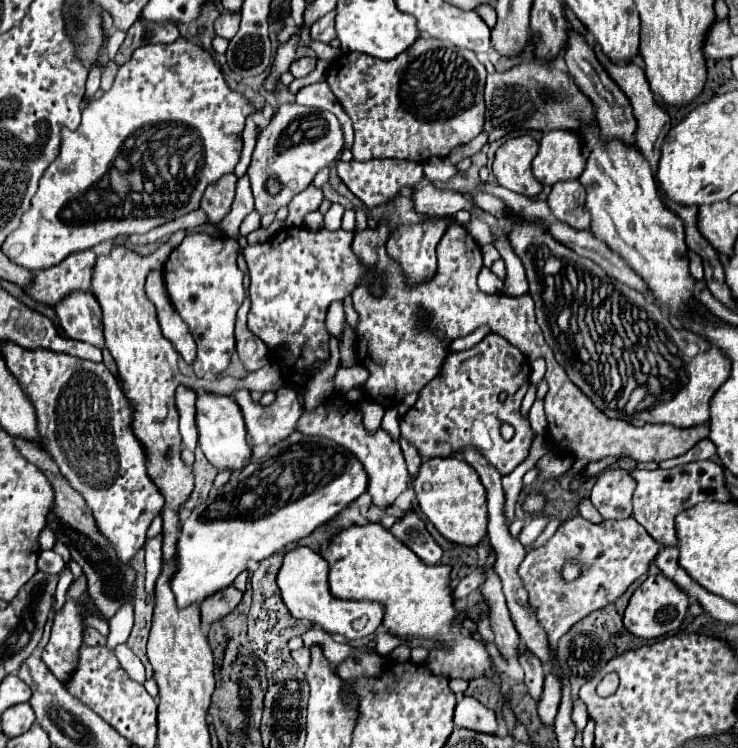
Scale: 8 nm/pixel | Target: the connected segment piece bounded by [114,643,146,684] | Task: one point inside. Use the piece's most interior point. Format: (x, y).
(133, 666)

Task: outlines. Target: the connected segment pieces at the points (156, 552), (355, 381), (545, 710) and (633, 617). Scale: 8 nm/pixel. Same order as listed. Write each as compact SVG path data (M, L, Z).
M163 534L151 538L145 542L147 554L145 554L145 564L147 564L147 578L145 578L145 590L149 596L155 596L155 582L163 570Z
M339 366L339 370L333 376L335 390L339 392L349 392L351 388L361 386L365 380L367 380L367 370L363 370L361 366L351 366L351 368Z
M547 670L543 694L541 694L539 706L537 706L539 716L541 716L541 720L545 724L553 724L557 708L559 708L559 702L561 702L561 680L559 680L559 674Z
M649 576L631 596L629 606L625 608L625 616L623 616L623 624L625 628L645 640L653 640L659 636L665 636L669 632L677 632L677 628L681 626L685 614L687 614L687 606L689 600L687 596L669 582L669 578L665 576Z

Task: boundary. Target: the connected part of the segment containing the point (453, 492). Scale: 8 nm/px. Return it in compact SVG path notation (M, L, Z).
M429 458L419 466L417 476L411 478L417 504L423 516L433 522L441 536L459 546L477 546L487 534L487 502L485 488L477 472L463 462L463 458Z

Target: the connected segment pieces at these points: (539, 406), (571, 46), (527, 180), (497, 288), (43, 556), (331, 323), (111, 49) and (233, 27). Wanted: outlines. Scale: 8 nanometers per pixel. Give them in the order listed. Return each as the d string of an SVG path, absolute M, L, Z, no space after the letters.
M536 399L528 416L534 433L544 433L547 430L547 418L544 411L544 401Z
M569 28L569 40L565 46L565 64L569 78L583 90L583 94L591 100L595 108L595 116L599 126L603 126L603 134L611 134L611 138L623 138L625 142L635 142L635 128L637 122L633 118L633 108L627 100L627 96L621 92L621 88L611 80L607 70L601 66L601 62L595 56L595 50L589 46L587 38L573 28Z
M517 136L499 146L493 160L493 174L499 184L523 196L537 196L541 184L531 174L531 160L539 150L539 142L531 136Z
M487 266L481 268L481 272L477 277L477 284L483 292L487 294L497 294L503 292L503 280L499 276L495 276Z
M43 550L39 554L39 560L37 560L37 568L41 572L47 572L47 574L59 574L63 568L65 568L65 560L55 554L53 550Z
M339 300L329 306L329 310L327 310L327 322L325 324L327 324L327 330L331 334L335 334L337 338L341 336L343 326L345 326L345 312L343 312L343 304Z
M115 30L108 38L106 44L106 56L108 60L114 60L116 53L118 52L120 45L123 43L126 37L125 32Z
M221 14L215 22L215 32L217 32L217 36L223 36L223 38L229 40L231 36L237 34L239 24L241 24L239 14Z

